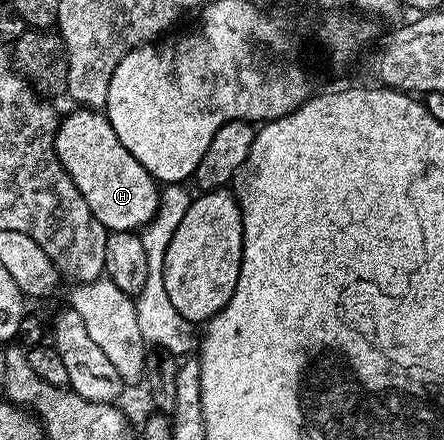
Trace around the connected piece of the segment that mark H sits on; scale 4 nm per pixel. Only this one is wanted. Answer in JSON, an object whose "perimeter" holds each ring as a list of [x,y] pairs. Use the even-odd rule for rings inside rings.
{"perimeter":[[[80,106],[60,117],[53,148],[71,182],[83,194],[83,202],[91,206],[91,214],[109,232],[137,232],[144,229],[157,213],[161,200],[158,181],[119,142],[119,134],[111,126],[104,111]]]}

